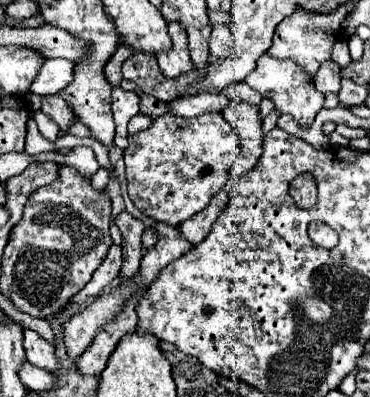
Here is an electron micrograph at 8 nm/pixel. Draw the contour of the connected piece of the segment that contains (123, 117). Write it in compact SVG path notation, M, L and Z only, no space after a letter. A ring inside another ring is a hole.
M122 88L112 90L112 112L116 120L116 138L114 144L122 150L128 146L128 132L126 124L132 116L136 116L140 110L140 98L136 92L124 92Z

